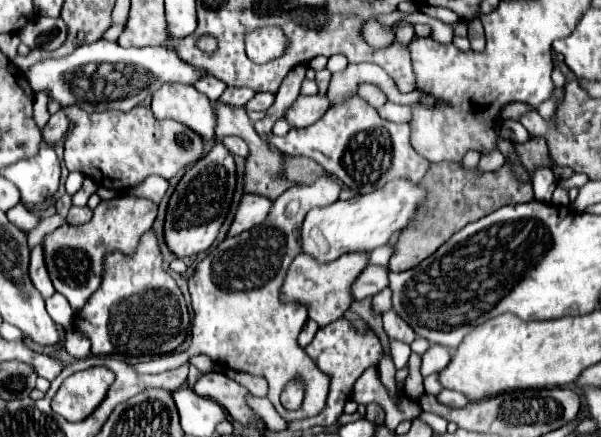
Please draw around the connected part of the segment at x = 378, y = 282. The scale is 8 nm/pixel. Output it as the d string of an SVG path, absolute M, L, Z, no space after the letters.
M366 266L364 272L352 286L354 300L362 300L378 294L388 286L388 268L386 266Z

